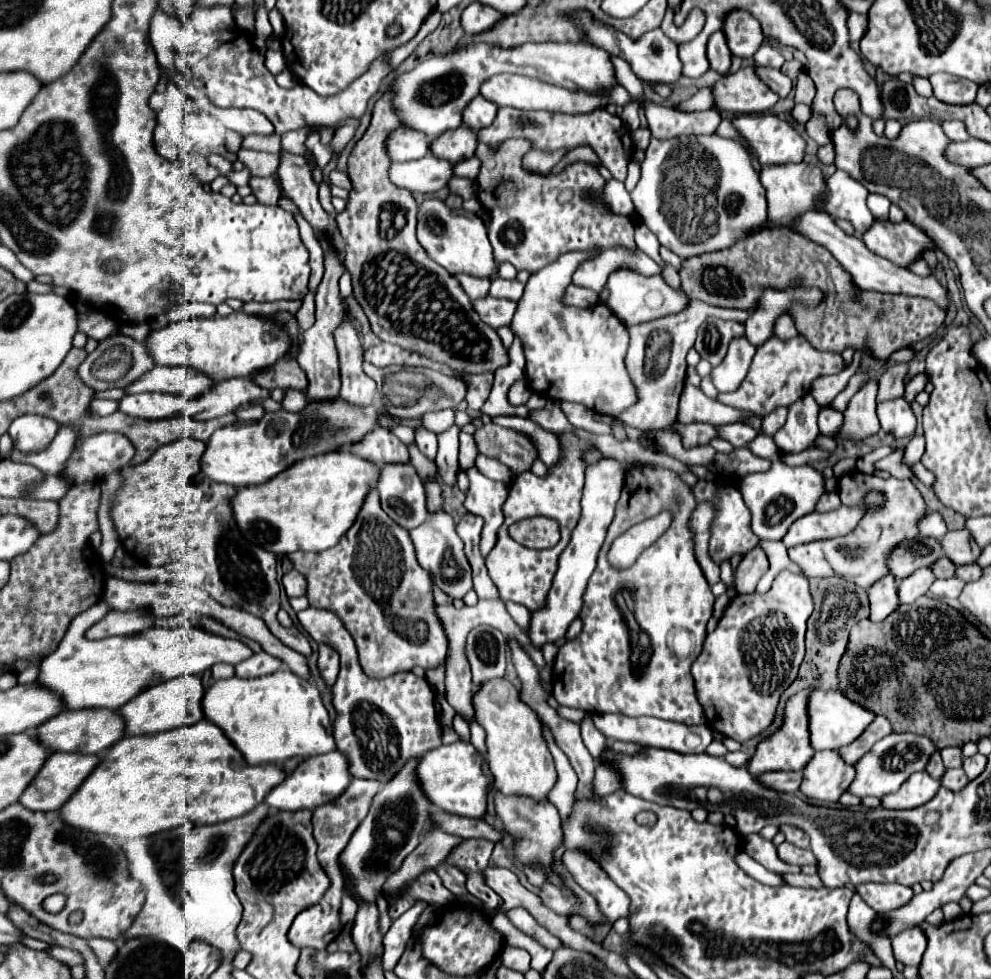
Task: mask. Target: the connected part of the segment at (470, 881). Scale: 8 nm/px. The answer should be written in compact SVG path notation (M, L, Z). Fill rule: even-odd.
M463 839L459 847L455 847L449 857L443 861L447 865L457 867L459 871L465 873L467 877L467 891L481 899L485 909L499 907L503 901L501 897L487 887L483 871L487 869L487 861L491 857L495 843L493 841L483 841L483 839Z

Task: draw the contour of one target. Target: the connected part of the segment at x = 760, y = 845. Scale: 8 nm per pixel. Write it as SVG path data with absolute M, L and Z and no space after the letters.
M749 835L745 839L745 845L743 845L745 853L755 859L757 863L761 863L765 869L777 873L777 875L785 875L785 873L799 873L800 867L793 867L793 865L787 865L785 861L779 859L777 855L777 849L771 841L767 839L761 839L759 835Z

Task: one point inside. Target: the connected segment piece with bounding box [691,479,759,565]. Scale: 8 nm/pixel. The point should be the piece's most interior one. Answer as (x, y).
(731, 533)

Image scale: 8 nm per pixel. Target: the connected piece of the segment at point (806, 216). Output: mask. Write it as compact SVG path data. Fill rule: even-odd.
M803 213L803 217L799 217L799 221L795 221L795 225L791 225L791 229L801 233L803 237L807 237L809 241L823 245L843 265L843 269L847 273L851 273L853 281L861 289L873 289L873 291L883 291L883 293L919 295L919 297L933 299L941 309L949 311L949 291L945 287L941 287L935 277L919 277L919 275L913 275L909 269L903 269L899 265L891 265L891 261L887 261L885 257L871 253L859 237L843 233L843 229L839 229L829 215L825 215L825 213Z

